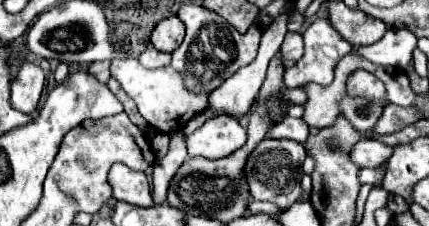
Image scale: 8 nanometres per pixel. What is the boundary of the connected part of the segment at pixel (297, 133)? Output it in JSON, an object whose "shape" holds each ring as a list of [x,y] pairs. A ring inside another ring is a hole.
{"shape":[[[293,117],[282,119],[280,123],[272,125],[268,129],[268,133],[266,133],[266,137],[270,137],[270,139],[282,139],[282,137],[286,137],[286,139],[300,141],[300,143],[306,143],[308,135],[310,135],[308,125],[302,121],[302,118]]]}

